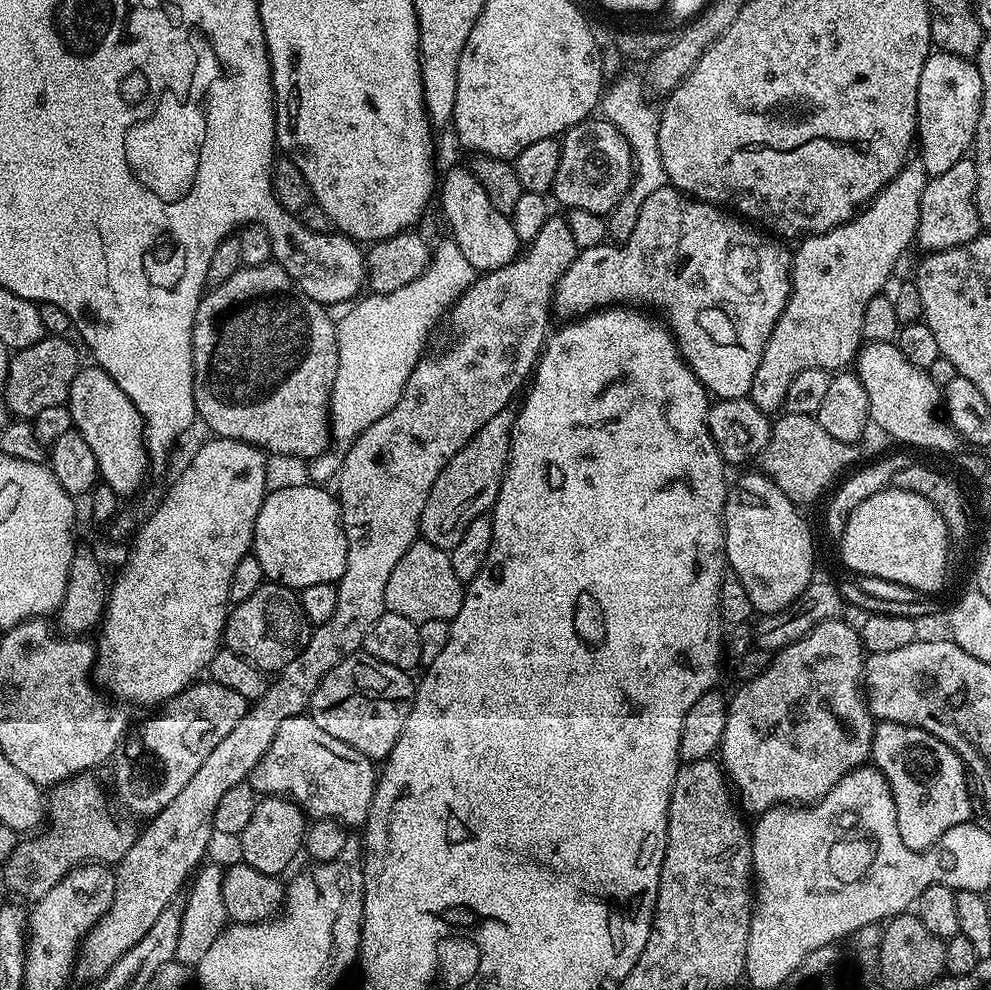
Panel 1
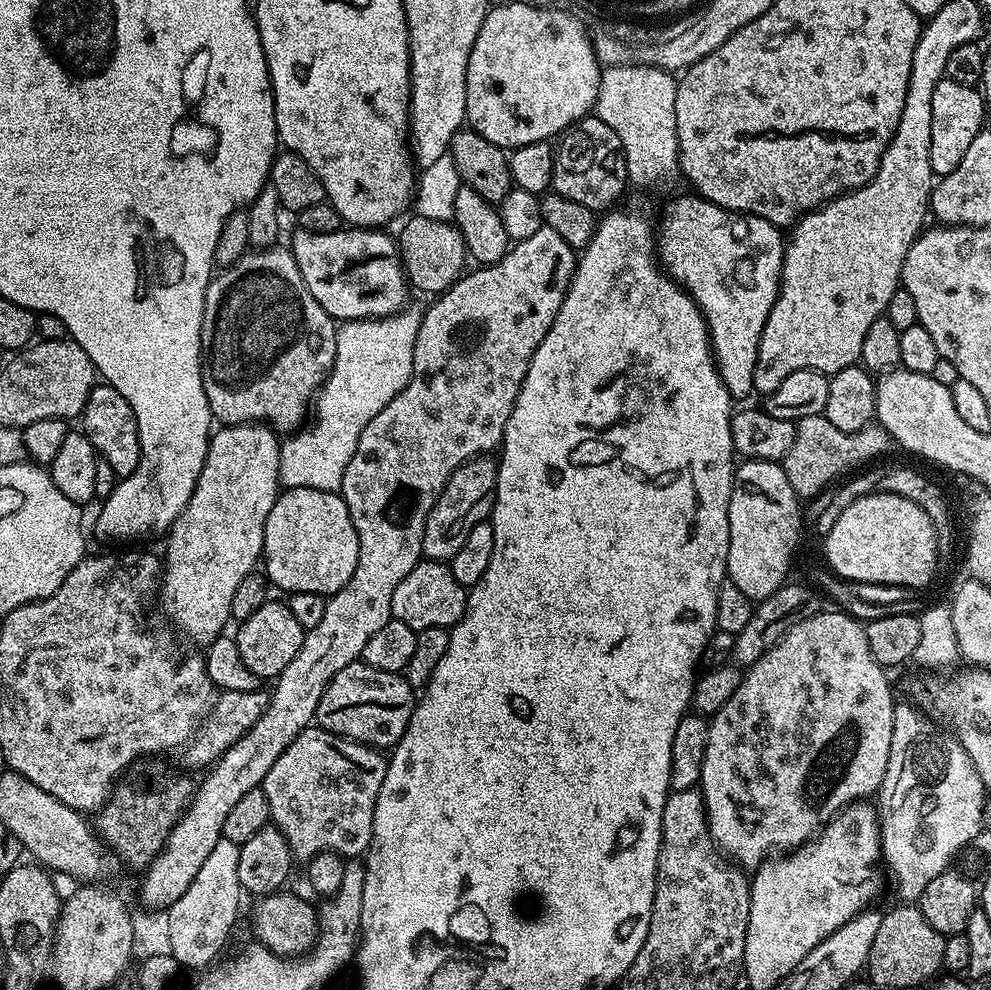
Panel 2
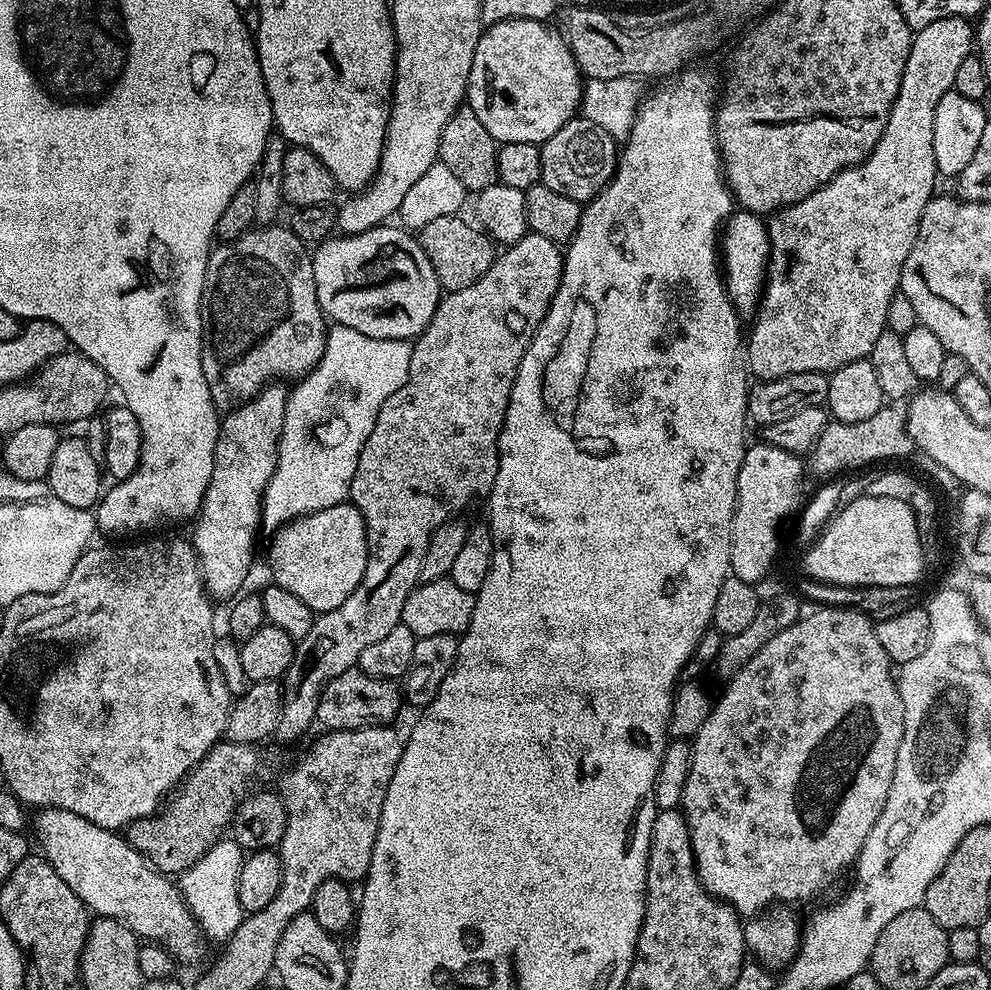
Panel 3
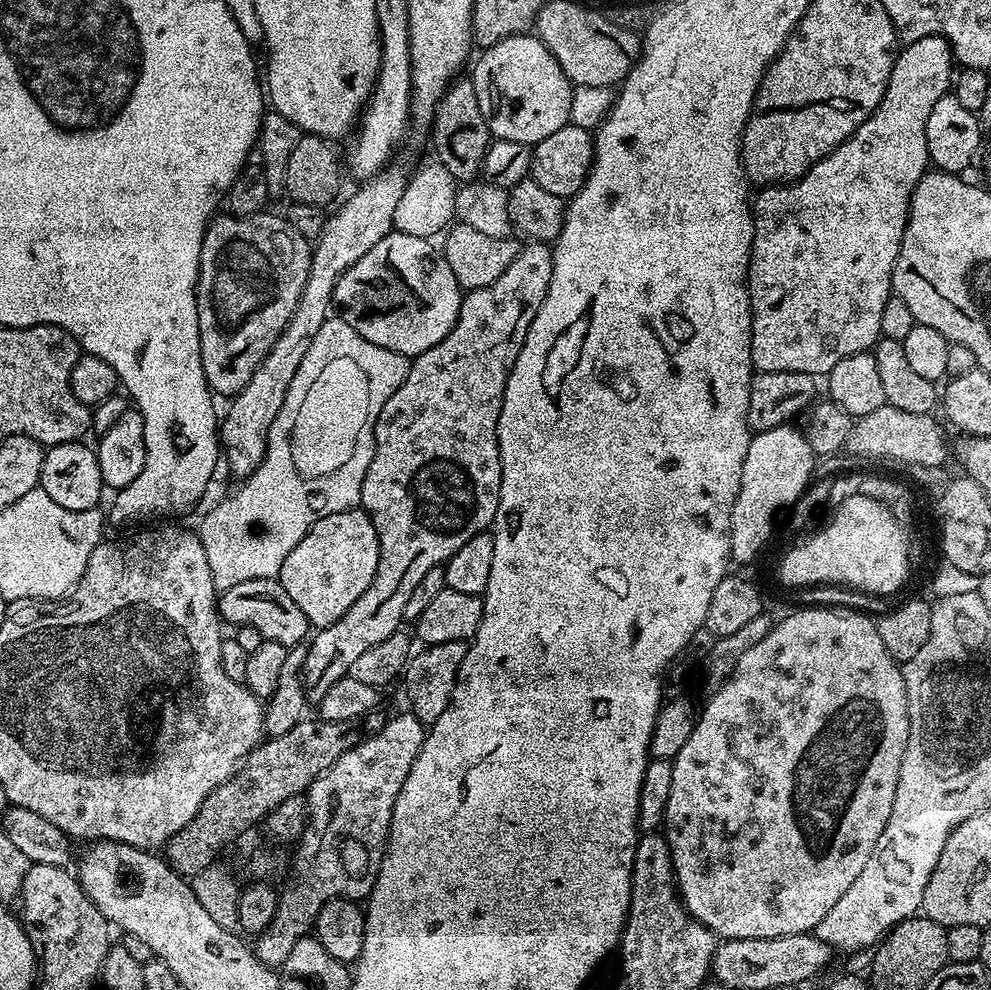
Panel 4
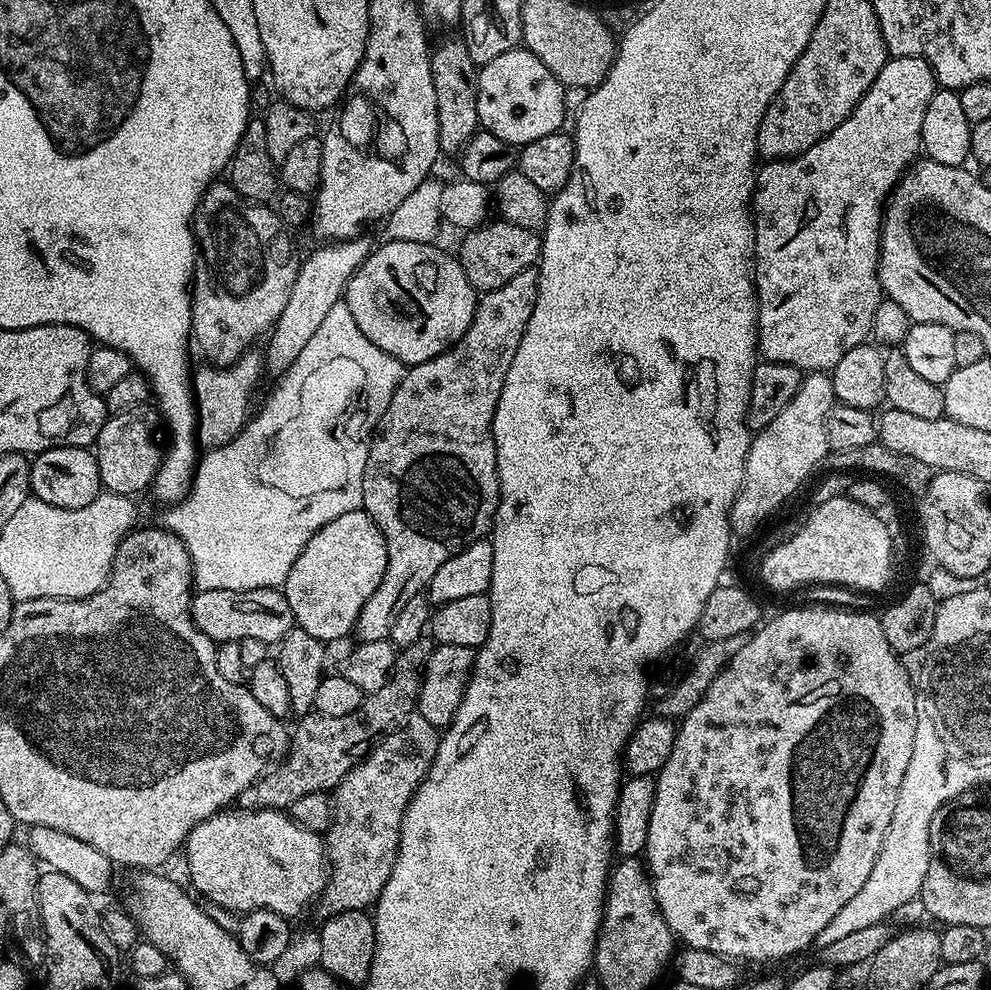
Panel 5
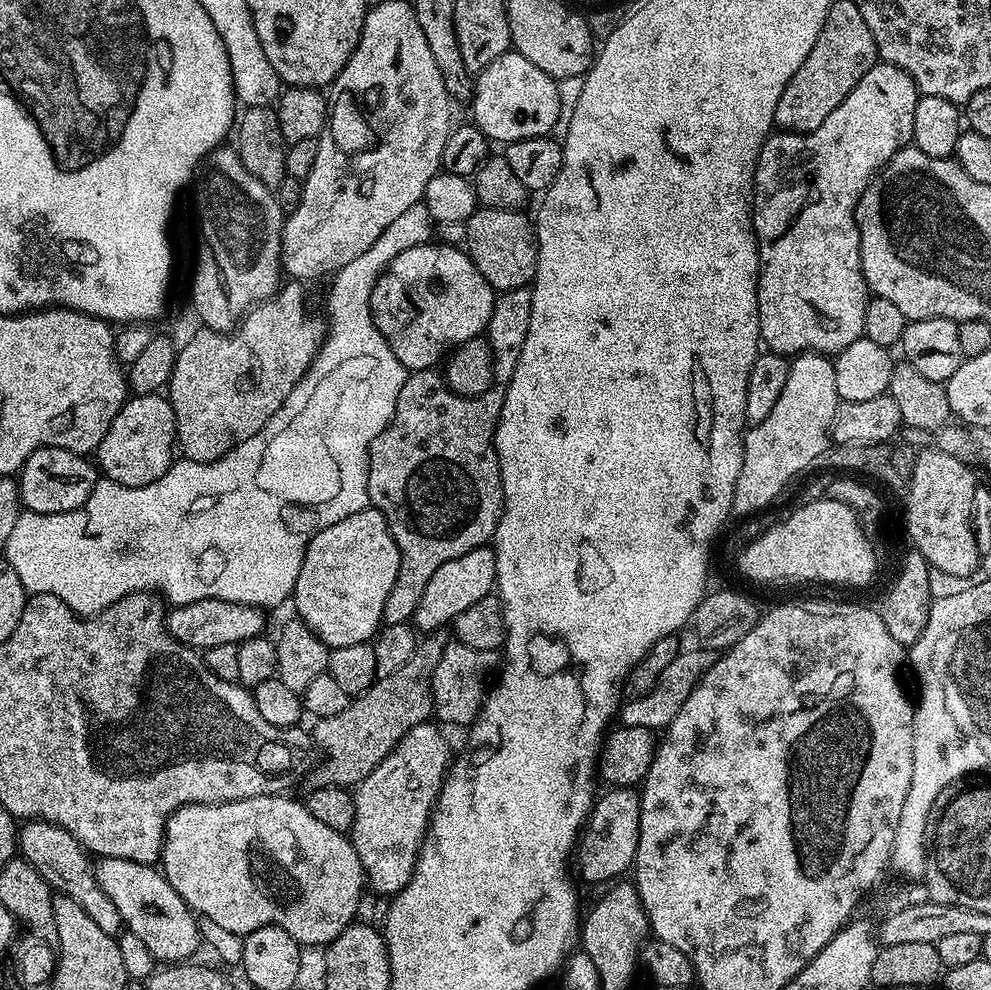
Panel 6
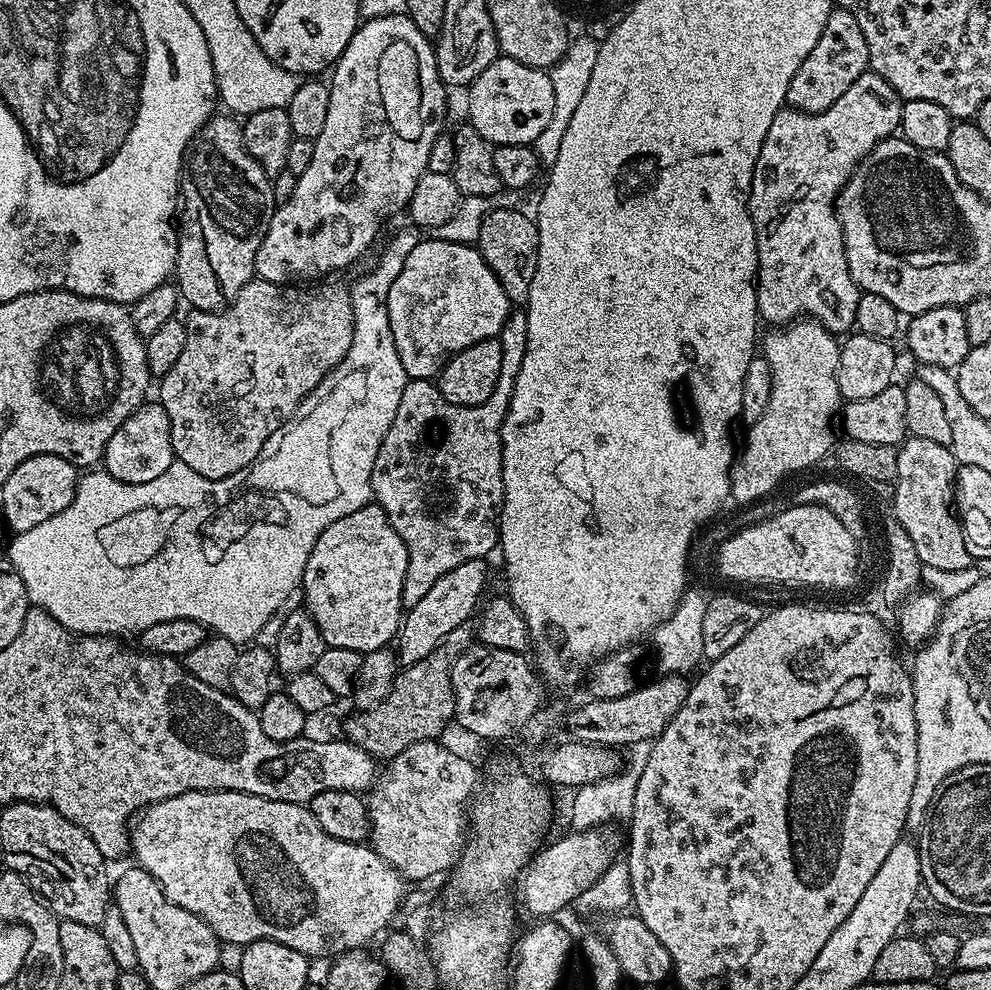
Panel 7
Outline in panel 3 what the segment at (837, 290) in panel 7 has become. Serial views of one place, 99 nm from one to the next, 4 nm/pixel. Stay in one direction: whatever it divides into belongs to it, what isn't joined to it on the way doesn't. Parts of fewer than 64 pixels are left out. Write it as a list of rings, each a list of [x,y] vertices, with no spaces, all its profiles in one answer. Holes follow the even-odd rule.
[[[965,17],[938,18],[919,29],[912,37],[898,98],[874,150],[859,164],[842,169],[814,194],[778,208],[767,217],[772,247],[768,252],[768,275],[760,306],[754,313],[752,333],[746,336],[746,367],[757,381],[803,372],[831,374],[846,362],[871,357],[878,334],[888,327],[886,310],[900,287],[906,254],[910,254],[918,238],[922,210],[937,191],[934,110],[938,110],[942,94],[955,89],[958,66],[973,52],[974,28]]]

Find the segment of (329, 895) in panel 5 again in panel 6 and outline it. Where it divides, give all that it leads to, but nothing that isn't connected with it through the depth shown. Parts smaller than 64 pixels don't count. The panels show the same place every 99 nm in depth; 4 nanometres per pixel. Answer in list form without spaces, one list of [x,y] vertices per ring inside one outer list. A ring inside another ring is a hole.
[[[425,722],[414,726],[382,758],[374,770],[354,788],[354,822],[350,829],[350,839],[358,858],[364,867],[366,884],[380,896],[391,898],[410,882],[410,878],[416,873],[416,859],[420,853],[420,847],[424,844],[424,836],[428,832],[428,822],[432,819],[432,809],[436,806],[436,800],[440,796],[440,788],[444,785],[444,778],[450,767],[450,755],[448,756],[448,740],[439,732],[441,729],[435,723]]]

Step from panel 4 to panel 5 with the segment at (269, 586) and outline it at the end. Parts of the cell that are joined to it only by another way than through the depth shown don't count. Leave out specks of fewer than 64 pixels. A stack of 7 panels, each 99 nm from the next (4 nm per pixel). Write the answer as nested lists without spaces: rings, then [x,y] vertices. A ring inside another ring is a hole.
[[[274,588],[258,590],[199,590],[192,597],[192,620],[216,644],[242,638],[258,638],[270,646],[279,645],[284,635],[294,627],[290,602],[283,591]]]

